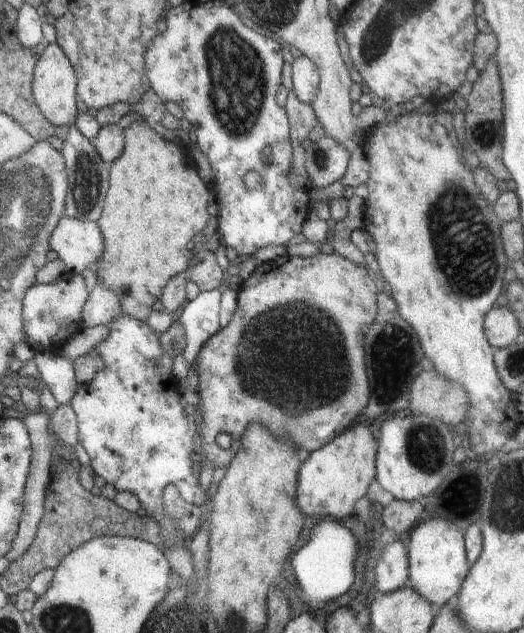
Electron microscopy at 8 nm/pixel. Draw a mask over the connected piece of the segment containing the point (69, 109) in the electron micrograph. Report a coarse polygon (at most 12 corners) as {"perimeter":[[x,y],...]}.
{"perimeter":[[57,43],[36,64],[32,93],[53,126],[77,114],[79,76]]}

